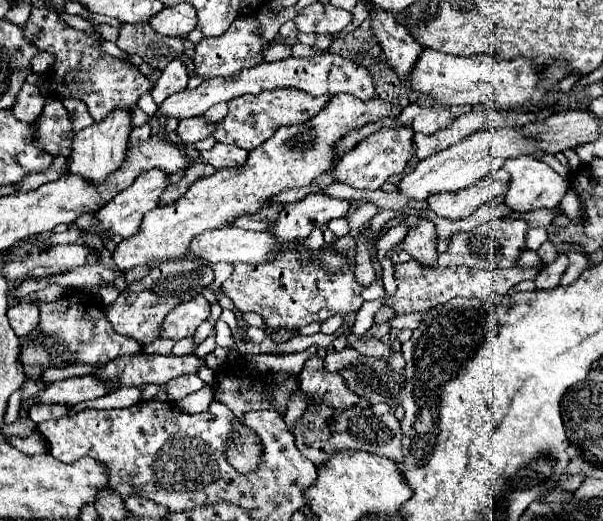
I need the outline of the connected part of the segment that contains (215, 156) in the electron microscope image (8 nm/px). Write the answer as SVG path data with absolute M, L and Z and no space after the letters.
M215 143L215 147L209 149L209 151L199 151L199 157L205 163L213 165L215 169L221 169L221 167L239 167L239 165L243 165L245 155L247 155L247 151L243 151L241 147L225 145L225 143Z

